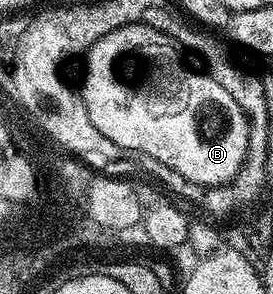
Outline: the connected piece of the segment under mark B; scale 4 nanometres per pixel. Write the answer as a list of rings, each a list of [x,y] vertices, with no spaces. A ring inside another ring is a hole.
[[[132,21],[126,23],[123,27],[118,27],[112,31],[107,31],[99,37],[99,40],[92,45],[86,53],[85,62],[87,62],[87,76],[83,79],[83,87],[81,83],[81,94],[85,105],[89,109],[89,117],[93,121],[93,125],[97,125],[97,129],[101,129],[101,133],[105,133],[105,137],[109,137],[109,141],[113,141],[119,147],[123,147],[128,153],[138,153],[148,155],[149,157],[157,157],[157,161],[161,161],[161,165],[168,172],[176,171],[183,179],[188,179],[188,184],[197,187],[206,187],[208,189],[218,188],[220,185],[226,185],[238,176],[243,163],[246,161],[247,150],[249,149],[249,125],[245,113],[241,109],[241,105],[237,105],[237,101],[233,101],[233,97],[226,92],[213,79],[213,77],[203,69],[194,71],[189,64],[183,60],[184,52],[173,38],[157,29],[147,27],[142,21]]]

